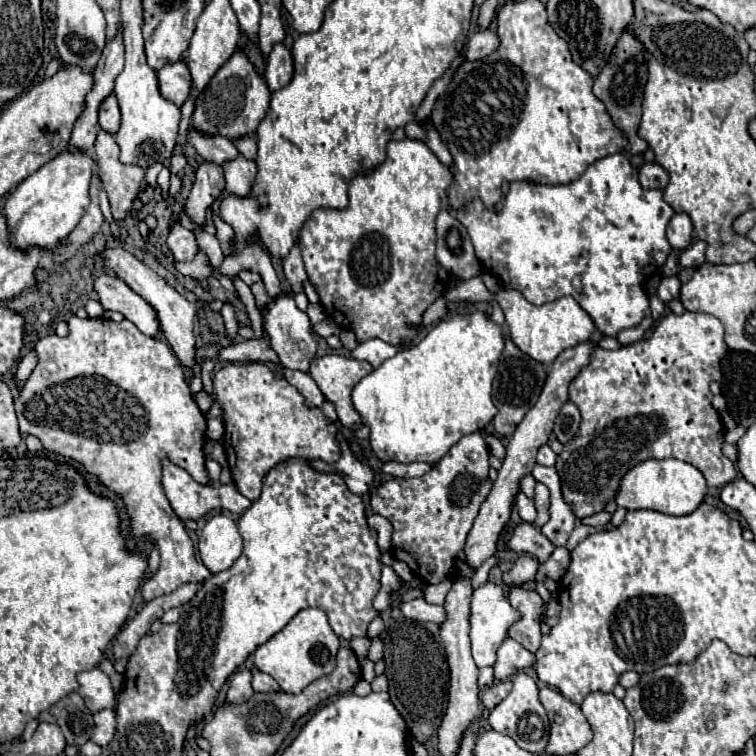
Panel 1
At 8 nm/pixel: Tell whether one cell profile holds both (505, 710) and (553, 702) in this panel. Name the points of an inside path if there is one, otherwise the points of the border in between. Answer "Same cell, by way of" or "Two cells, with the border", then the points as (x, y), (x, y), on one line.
Two cells, with the border (538, 683), (539, 700), (544, 706), (550, 722), (550, 738), (544, 752)

